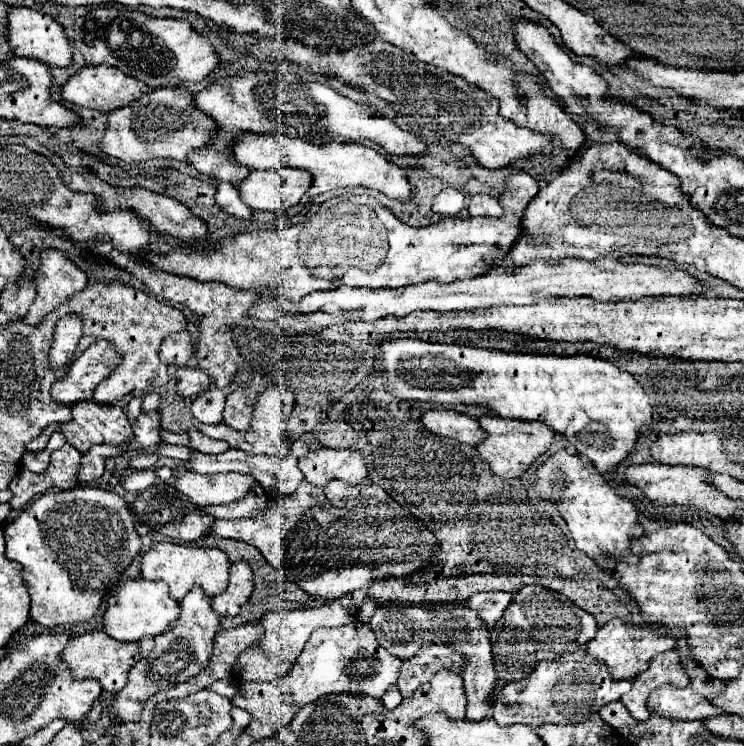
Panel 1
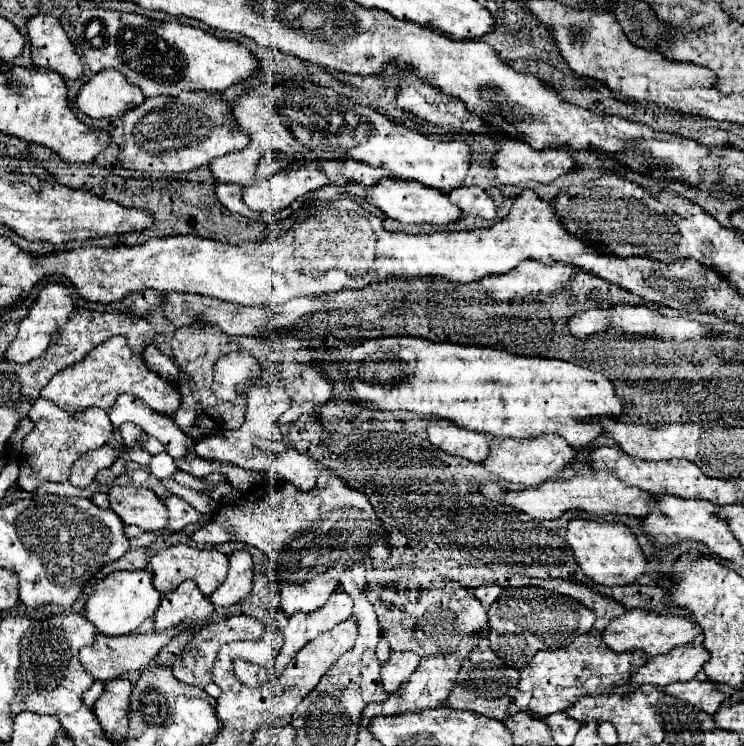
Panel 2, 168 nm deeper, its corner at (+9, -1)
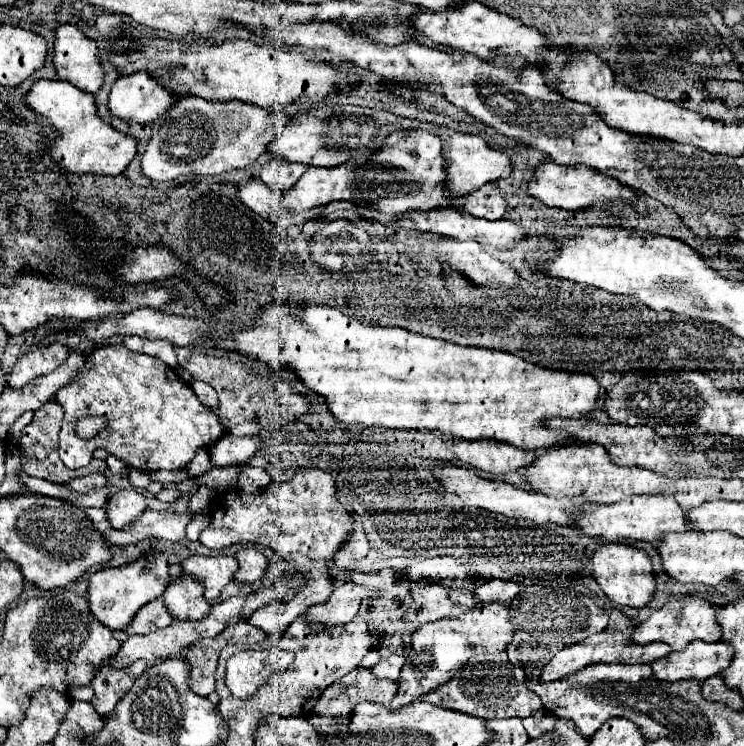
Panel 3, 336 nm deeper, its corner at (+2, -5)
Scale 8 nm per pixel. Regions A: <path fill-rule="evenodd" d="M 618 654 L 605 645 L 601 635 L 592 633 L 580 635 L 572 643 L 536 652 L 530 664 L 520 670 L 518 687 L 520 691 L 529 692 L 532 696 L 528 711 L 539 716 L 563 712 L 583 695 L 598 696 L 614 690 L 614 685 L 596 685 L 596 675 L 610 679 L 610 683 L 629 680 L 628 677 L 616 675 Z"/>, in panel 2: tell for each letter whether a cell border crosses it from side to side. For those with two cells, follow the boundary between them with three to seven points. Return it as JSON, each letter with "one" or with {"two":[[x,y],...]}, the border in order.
{"A":"one"}

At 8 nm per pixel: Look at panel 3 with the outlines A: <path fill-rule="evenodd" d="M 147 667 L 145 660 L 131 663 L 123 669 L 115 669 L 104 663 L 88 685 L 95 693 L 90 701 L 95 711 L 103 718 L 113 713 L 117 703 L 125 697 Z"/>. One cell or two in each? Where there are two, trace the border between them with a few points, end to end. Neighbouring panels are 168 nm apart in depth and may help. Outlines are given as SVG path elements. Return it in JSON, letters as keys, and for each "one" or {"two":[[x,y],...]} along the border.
{"A":"one"}

